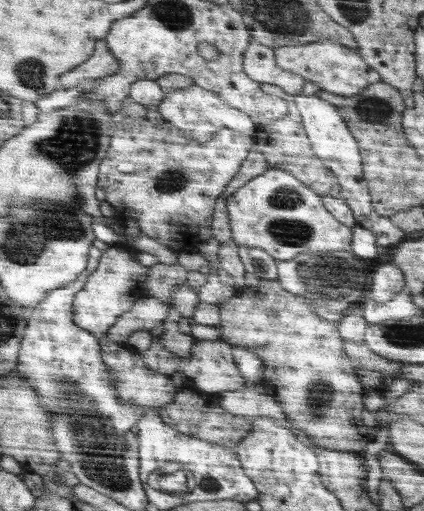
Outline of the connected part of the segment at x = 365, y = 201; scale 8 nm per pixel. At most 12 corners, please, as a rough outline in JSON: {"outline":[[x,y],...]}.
{"outline":[[295,101],[314,152],[339,179],[355,223],[386,253],[405,231],[376,213],[363,158],[340,109]]}

